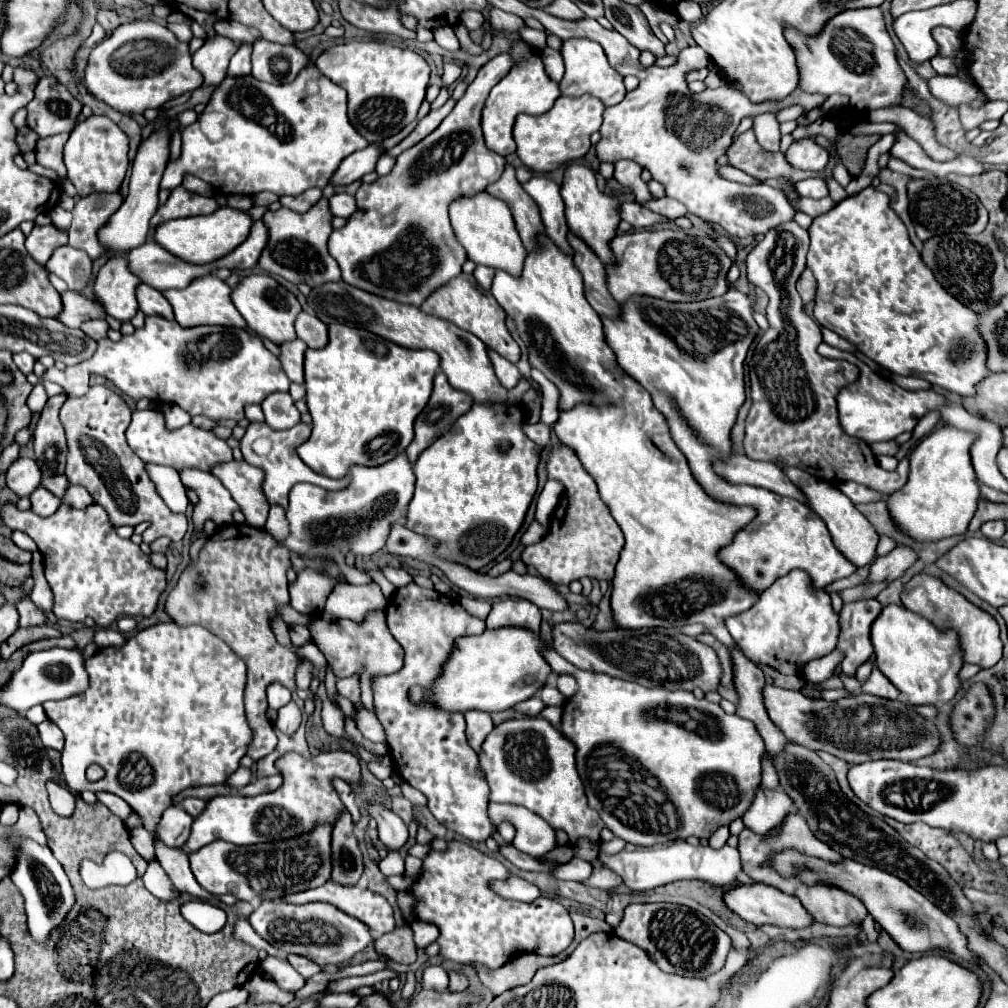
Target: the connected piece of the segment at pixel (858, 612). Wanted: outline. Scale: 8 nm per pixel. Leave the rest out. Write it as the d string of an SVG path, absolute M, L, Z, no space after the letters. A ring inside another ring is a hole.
M863 599L845 603L841 609L841 639L839 649L845 653L845 659L839 667L839 673L847 677L855 677L859 665L863 665L871 655L871 623L877 619L881 611L881 603L877 599Z

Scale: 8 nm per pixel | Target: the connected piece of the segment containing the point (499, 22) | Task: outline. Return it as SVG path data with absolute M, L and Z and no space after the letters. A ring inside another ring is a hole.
M494 7L490 10L489 21L491 27L496 27L497 30L508 30L510 32L517 31L525 24L519 16L515 16L512 13L507 13Z

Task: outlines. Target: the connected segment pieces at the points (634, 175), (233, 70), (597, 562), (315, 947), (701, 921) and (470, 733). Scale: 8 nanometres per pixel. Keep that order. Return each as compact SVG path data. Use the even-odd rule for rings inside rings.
M617 161L613 179L617 179L619 185L631 189L637 201L649 201L651 193L647 189L647 183L641 179L641 167L633 161Z
M243 43L239 47L239 51L231 57L231 63L227 67L227 77L243 77L243 75L249 75L251 71L251 45L249 43Z
M567 445L553 447L547 473L551 479L557 479L565 485L565 493L551 515L547 535L539 543L525 547L521 555L523 563L535 567L539 575L553 585L569 585L581 577L611 581L623 549L623 533L613 521L609 507L599 497L595 479L585 471L575 451Z
M261 901L259 907L251 913L249 923L279 953L283 955L295 953L319 965L347 963L373 943L369 929L361 921L353 919L351 915L345 915L341 909L329 903L293 905L293 903L281 903L281 901Z
M649 903L649 905L627 905L621 923L615 927L615 935L641 947L661 971L709 977L717 973L727 959L731 939L705 915L675 903Z
M465 711L465 721L467 721L467 739L469 739L469 745L479 753L481 749L481 743L485 741L485 737L489 735L489 731L493 729L493 723L491 723L491 715L485 713L485 711Z

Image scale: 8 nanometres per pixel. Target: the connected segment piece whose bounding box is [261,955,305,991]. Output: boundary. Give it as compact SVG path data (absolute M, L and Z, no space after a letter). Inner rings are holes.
M267 955L261 961L261 967L285 991L299 991L305 985L305 979L291 967L287 957L271 957L271 955Z

